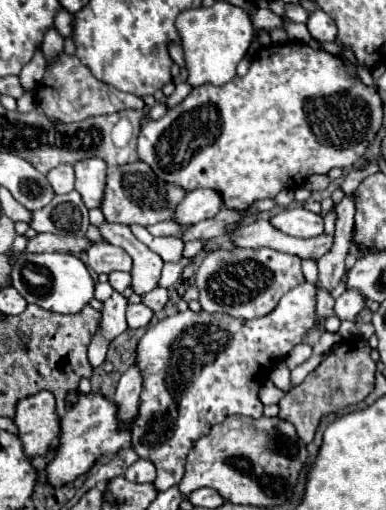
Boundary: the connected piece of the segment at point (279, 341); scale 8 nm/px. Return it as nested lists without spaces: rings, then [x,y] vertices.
[[[303,282],[295,290],[289,290],[271,314],[261,318],[239,320],[229,314],[185,310],[175,316],[163,318],[155,326],[147,328],[145,336],[137,344],[135,366],[141,372],[143,390],[139,414],[131,430],[131,446],[139,458],[155,462],[155,486],[159,492],[181,482],[189,450],[201,436],[207,436],[215,424],[223,422],[231,414],[241,414],[249,418],[263,416],[263,404],[257,392],[267,380],[271,368],[285,360],[287,354],[301,342],[301,336],[315,326],[315,304],[315,286],[311,282]]]

